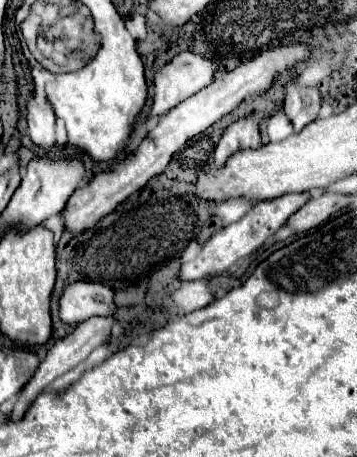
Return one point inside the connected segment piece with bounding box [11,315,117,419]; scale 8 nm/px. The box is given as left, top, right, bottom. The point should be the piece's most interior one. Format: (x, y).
(71, 350)

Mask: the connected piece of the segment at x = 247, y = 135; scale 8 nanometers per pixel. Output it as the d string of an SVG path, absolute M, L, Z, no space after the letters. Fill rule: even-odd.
M245 115L243 119L231 123L231 127L225 129L223 137L215 145L215 165L223 167L223 163L239 149L255 149L261 145L259 135L259 121L255 115Z

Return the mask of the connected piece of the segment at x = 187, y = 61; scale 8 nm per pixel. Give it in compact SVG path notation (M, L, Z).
M183 51L179 55L175 55L169 63L165 63L153 77L153 85L155 85L155 97L153 97L153 105L149 107L147 119L159 117L163 113L167 113L169 109L173 109L175 105L179 105L183 99L187 99L189 95L201 91L203 87L207 87L213 81L213 75L217 71L215 59L209 55L195 55L191 51Z

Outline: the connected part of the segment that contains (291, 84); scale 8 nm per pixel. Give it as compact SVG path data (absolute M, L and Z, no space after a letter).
M297 79L285 83L285 113L291 119L295 131L301 131L307 123L315 121L321 95L317 87L301 87Z

